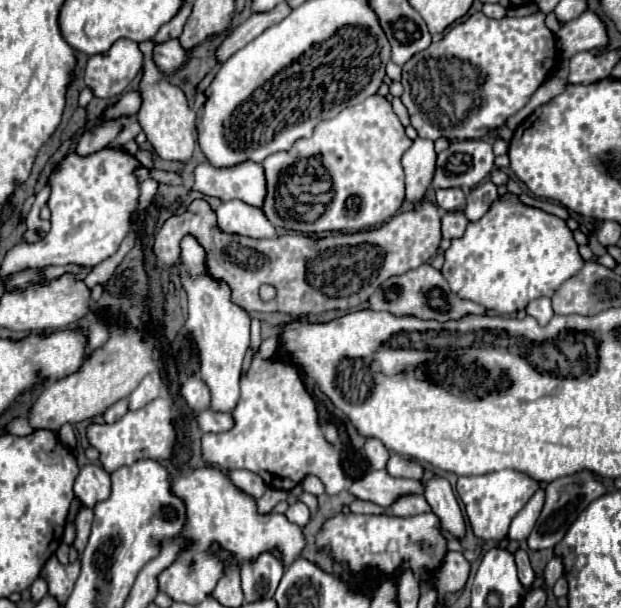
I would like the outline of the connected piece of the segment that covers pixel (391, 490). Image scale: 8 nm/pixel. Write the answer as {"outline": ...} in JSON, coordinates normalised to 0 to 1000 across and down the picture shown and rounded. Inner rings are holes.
{"outline":[[[596,773],[586,786],[567,793],[560,809],[580,822],[596,822],[625,836],[647,813],[680,813],[680,796],[673,789],[631,786],[622,773]]]}

